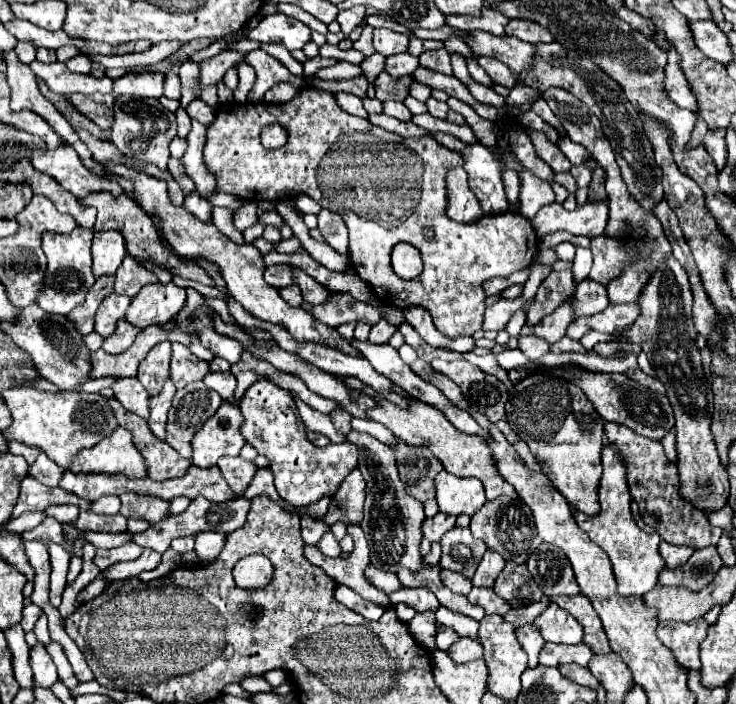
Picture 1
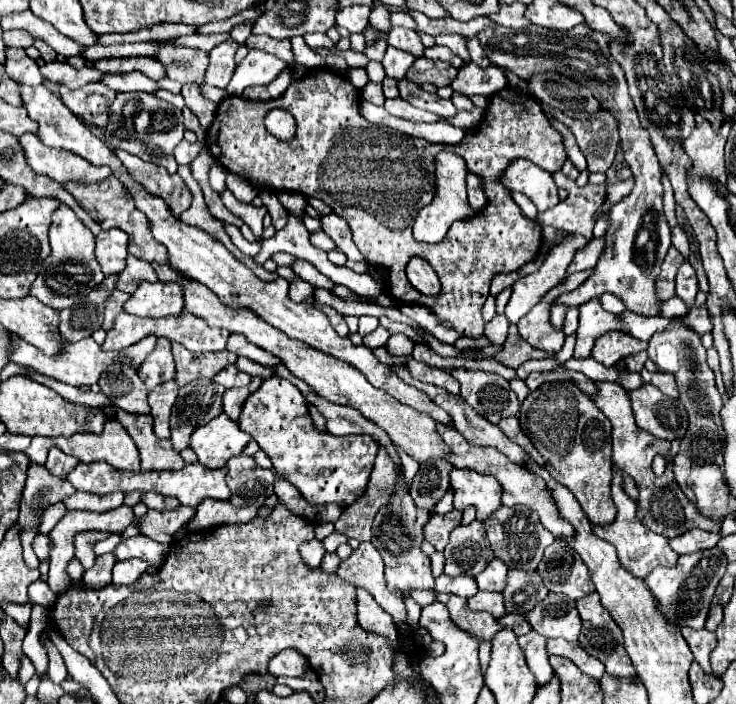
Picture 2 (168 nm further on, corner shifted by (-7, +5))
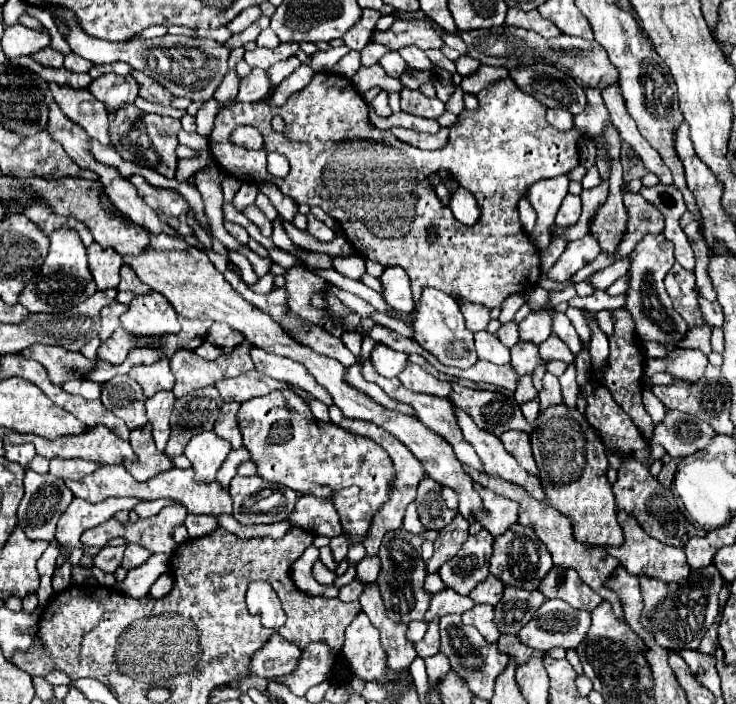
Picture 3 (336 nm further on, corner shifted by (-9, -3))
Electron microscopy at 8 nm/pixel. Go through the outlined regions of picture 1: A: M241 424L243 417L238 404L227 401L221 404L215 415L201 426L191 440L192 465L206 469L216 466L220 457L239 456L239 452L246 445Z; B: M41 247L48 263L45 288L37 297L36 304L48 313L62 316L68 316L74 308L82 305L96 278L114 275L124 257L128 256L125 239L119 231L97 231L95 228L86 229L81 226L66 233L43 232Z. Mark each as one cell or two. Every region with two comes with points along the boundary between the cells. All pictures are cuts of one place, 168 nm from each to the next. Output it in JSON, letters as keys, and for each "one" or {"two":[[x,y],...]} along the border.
{"A":"one","B":{"two":[[94,229],[90,250],[91,269],[95,278]]}}

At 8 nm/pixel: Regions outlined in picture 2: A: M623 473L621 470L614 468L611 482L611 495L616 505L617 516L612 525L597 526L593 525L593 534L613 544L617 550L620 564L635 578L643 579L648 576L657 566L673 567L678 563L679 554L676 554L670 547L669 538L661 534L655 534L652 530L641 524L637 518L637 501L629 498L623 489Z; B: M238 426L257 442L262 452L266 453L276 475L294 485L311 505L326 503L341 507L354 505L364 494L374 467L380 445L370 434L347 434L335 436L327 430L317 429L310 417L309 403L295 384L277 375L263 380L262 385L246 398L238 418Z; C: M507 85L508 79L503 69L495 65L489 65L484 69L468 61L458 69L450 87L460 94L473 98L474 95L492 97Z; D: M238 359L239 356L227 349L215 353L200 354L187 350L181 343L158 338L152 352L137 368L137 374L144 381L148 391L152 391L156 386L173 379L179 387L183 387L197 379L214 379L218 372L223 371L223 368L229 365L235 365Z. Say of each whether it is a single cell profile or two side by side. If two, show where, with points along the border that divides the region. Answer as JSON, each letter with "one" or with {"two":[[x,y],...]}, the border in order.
{"A":"one","B":"one","C":"one","D":{"two":[[171,342],[170,350],[174,362],[174,378]]}}

